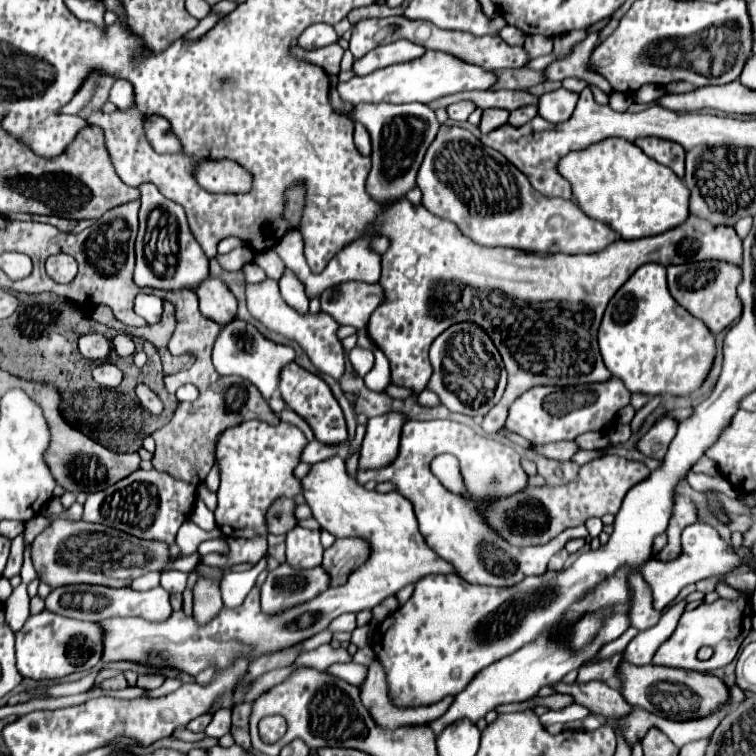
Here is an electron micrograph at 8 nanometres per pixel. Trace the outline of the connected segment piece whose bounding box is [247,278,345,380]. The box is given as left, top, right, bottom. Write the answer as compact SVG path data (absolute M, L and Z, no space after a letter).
M267 278L261 284L247 284L247 308L249 312L263 322L267 328L295 340L301 344L301 348L305 350L305 354L309 356L309 360L315 364L315 368L323 374L331 374L335 380L339 380L345 372L345 356L343 356L343 346L341 340L337 338L335 330L339 328L337 322L333 322L333 318L329 314L305 314L299 316L289 304L283 302L281 294L279 294L279 286L277 282L271 282L271 278Z

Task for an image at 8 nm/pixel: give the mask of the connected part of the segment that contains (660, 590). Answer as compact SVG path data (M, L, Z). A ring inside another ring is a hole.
M695 522L695 524L691 524L683 530L683 534L681 534L681 554L677 558L667 560L667 562L649 560L641 566L639 574L643 576L643 580L651 588L655 610L663 610L667 604L671 604L677 598L677 594L685 586L697 584L699 580L705 580L705 578L711 578L711 576L723 578L725 574L733 572L741 564L745 564L743 556L739 556L729 542L721 540L721 536L717 534L717 530L711 524Z

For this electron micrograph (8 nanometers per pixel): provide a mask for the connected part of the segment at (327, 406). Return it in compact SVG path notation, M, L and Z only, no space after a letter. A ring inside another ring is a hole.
M289 362L279 376L279 392L285 400L285 404L293 412L297 412L301 418L305 418L305 422L309 422L309 426L313 428L315 438L319 442L339 444L339 442L347 440L347 426L345 426L341 406L339 406L339 402L335 402L335 396L331 394L329 386L319 376L307 372L305 368L297 366L295 362Z

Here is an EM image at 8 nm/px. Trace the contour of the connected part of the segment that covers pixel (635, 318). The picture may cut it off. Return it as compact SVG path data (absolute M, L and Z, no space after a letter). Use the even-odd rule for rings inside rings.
M645 264L611 298L603 322L599 326L599 350L609 372L615 378L619 378L629 392L643 392L649 396L655 394L681 396L697 390L707 378L715 358L715 338L699 318L691 316L669 294L665 268L661 264Z

